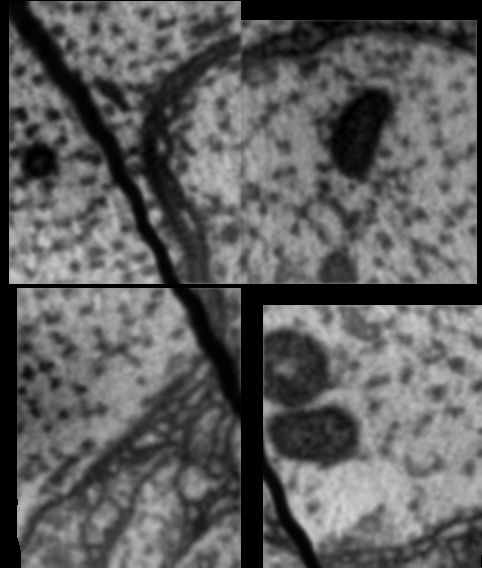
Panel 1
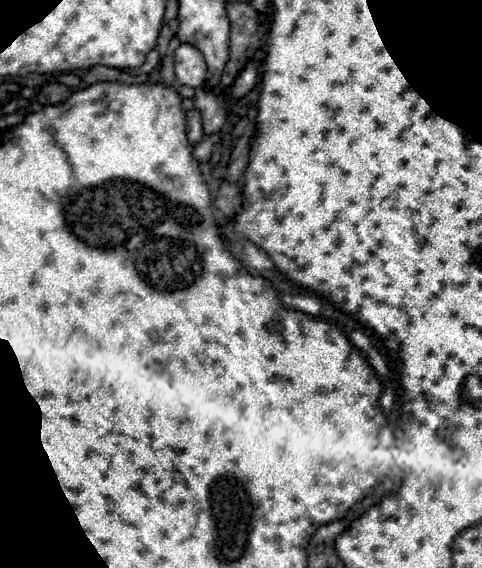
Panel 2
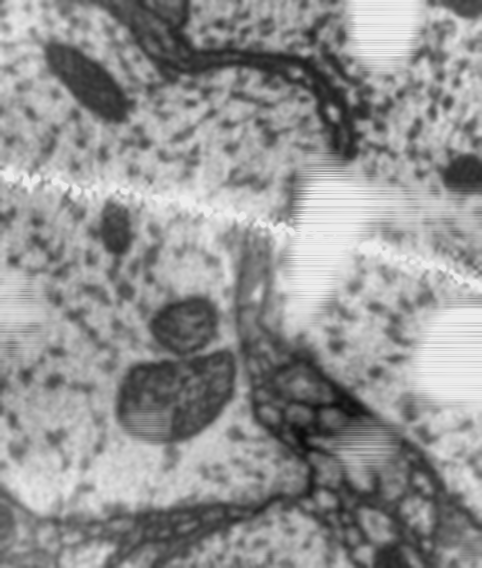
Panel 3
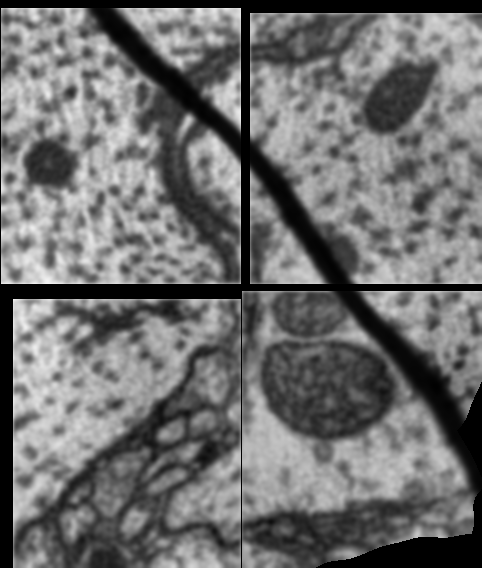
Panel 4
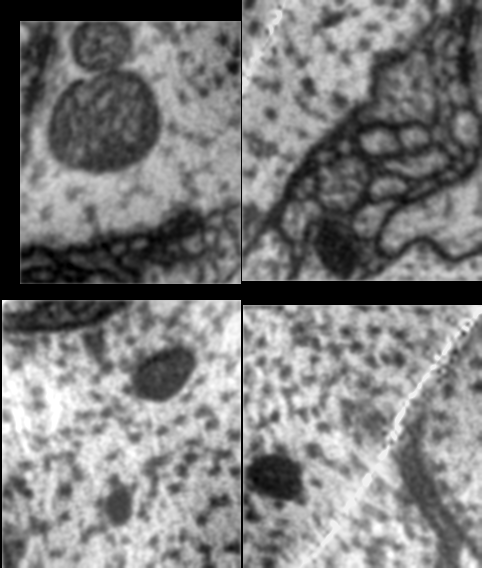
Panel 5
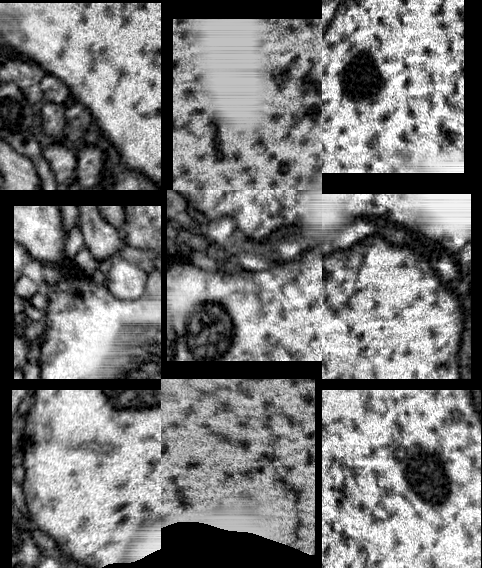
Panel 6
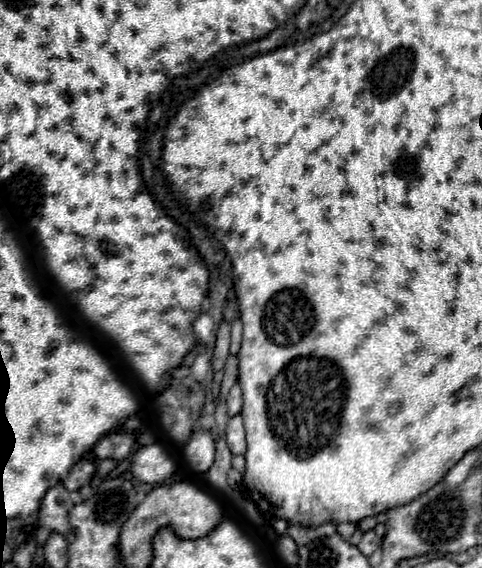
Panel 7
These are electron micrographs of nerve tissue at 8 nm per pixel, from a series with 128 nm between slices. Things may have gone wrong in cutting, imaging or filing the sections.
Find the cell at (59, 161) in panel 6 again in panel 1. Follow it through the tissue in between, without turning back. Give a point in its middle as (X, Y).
(194, 484)

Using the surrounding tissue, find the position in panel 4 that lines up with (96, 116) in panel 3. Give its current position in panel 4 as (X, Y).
(389, 143)

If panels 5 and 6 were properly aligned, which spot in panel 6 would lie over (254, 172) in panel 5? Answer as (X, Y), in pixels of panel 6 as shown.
(68, 44)

